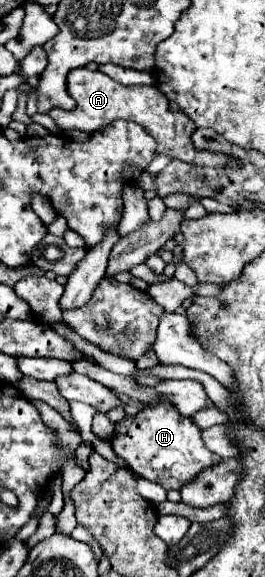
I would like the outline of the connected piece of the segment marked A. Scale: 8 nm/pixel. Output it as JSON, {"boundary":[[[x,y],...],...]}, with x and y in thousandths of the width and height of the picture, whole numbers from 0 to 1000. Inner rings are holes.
{"boundary":[[[283,120],[260,130],[260,161],[291,175],[283,192],[238,192],[208,196],[208,189],[185,196],[192,206],[238,224],[291,224],[358,231],[396,220],[411,220],[442,206],[525,213],[585,244],[592,244],[592,265],[623,265],[645,276],[675,276],[698,282],[728,282],[751,289],[902,289],[902,276],[842,269],[842,265],[796,265],[796,262],[751,262],[728,255],[721,234],[736,227],[736,213],[691,196],[691,192],[645,192],[638,172],[585,151],[585,147],[517,147],[479,151],[426,140],[411,130],[381,123],[336,123],[336,120]]]}

